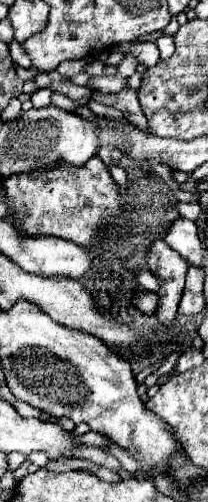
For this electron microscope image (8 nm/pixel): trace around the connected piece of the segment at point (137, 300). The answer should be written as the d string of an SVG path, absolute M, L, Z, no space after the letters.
M145 291L145 295L133 297L133 305L135 305L143 315L155 315L157 305L159 305L159 295Z

